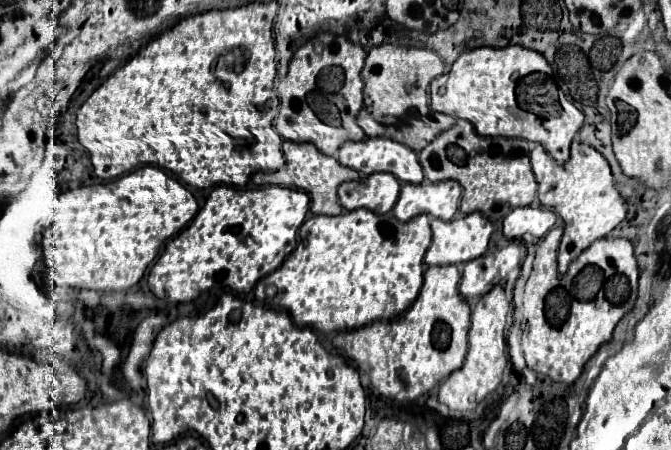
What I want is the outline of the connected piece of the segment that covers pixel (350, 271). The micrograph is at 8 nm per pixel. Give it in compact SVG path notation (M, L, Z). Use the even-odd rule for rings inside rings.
M355 209L355 211L347 211L347 213L341 213L341 215L313 215L309 217L301 229L299 229L299 243L297 247L293 249L293 253L281 263L279 269L275 269L273 273L269 273L267 277L263 277L257 287L255 287L255 297L261 305L269 307L269 309L281 309L285 313L291 315L293 323L297 327L313 327L313 329L319 329L319 331L343 331L343 329L355 329L355 327L363 327L367 323L373 323L373 321L383 321L383 319L393 319L395 315L399 315L405 307L409 307L415 297L419 295L419 289L421 289L421 283L423 283L423 271L425 271L425 265L423 265L423 255L427 251L431 243L431 227L429 227L429 215L421 213L417 217L413 217L411 221L399 221L397 217L393 217L393 213L385 213L385 215L379 215L379 213L373 213L369 209Z

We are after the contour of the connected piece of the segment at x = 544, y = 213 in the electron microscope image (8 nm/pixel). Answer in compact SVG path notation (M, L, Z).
M517 207L503 221L503 235L507 239L521 239L525 233L543 237L557 221L557 215L549 207Z

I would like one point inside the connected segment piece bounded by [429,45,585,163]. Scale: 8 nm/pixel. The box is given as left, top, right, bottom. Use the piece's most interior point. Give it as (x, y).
(480, 86)

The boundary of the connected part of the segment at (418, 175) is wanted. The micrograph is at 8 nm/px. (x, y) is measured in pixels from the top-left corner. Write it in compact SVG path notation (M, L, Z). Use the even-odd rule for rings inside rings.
M367 137L363 141L349 141L339 149L339 163L357 169L363 175L371 175L371 173L379 173L379 171L387 171L393 173L399 181L409 181L409 183L421 183L423 181L423 167L419 163L419 157L413 149L409 149L407 145L389 139L389 137Z

